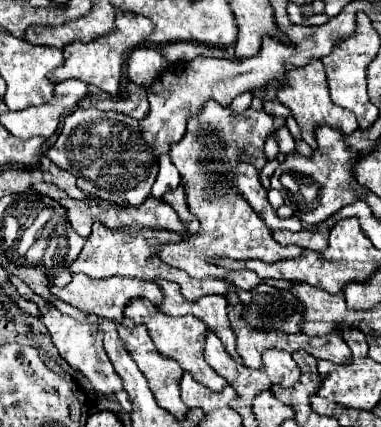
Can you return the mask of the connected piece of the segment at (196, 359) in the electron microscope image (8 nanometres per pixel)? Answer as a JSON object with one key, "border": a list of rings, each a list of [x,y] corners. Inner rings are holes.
{"border":[[[142,298],[130,300],[130,304],[126,304],[126,308],[124,308],[124,316],[126,316],[126,318],[132,318],[136,324],[146,324],[146,328],[148,328],[148,332],[150,332],[150,338],[152,338],[152,342],[156,344],[158,352],[160,352],[162,356],[166,356],[166,358],[176,360],[176,362],[180,364],[180,368],[186,370],[186,372],[190,372],[196,382],[206,384],[206,386],[208,386],[210,390],[214,390],[214,392],[220,392],[220,390],[228,384],[222,376],[218,376],[218,374],[210,368],[210,364],[208,364],[208,362],[204,360],[204,356],[202,356],[204,336],[206,336],[206,326],[204,326],[202,320],[198,320],[198,318],[194,318],[194,316],[190,316],[190,314],[186,314],[186,316],[176,316],[176,318],[166,316],[166,314],[162,314],[158,308],[154,308],[154,304],[150,304],[150,300],[142,300]]]}

